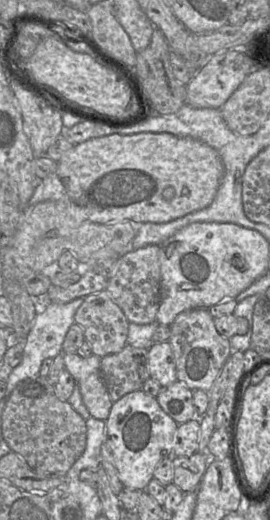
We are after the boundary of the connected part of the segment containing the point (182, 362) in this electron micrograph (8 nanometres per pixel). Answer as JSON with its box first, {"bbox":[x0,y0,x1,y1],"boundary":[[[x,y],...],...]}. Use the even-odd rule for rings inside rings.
{"bbox":[168,308,233,392],"boundary":[[[206,308],[181,312],[169,329],[171,335],[168,342],[174,355],[178,381],[183,382],[192,390],[208,392],[233,352],[229,339],[217,332],[214,317]]]}

